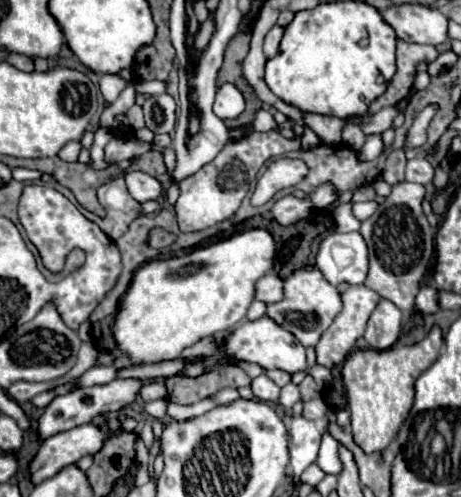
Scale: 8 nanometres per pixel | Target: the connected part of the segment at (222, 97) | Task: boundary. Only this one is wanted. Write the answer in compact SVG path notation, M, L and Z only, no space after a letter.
M225 83L217 89L217 97L213 103L213 113L219 119L233 119L237 115L241 115L245 109L245 99L239 93L239 89L233 83Z

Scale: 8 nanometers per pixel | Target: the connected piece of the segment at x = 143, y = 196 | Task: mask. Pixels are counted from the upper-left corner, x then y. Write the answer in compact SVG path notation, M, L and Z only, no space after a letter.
M129 171L125 175L125 183L127 183L127 189L129 189L129 193L133 195L135 201L159 199L159 195L163 191L161 183L155 177L143 173L143 171Z

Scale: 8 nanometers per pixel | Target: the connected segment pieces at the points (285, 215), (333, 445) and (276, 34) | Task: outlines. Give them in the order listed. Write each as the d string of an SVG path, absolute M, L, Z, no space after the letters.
M285 195L279 201L275 201L275 205L271 207L271 215L281 225L293 225L305 219L305 215L309 215L311 209L313 203L309 203L309 199L297 199L293 195Z
M323 433L317 465L325 473L331 473L331 475L339 475L343 471L343 463L339 459L339 445L337 445L337 441L329 433Z
M275 25L275 27L267 33L267 37L265 37L265 45L263 45L263 51L265 51L265 57L267 57L267 59L271 59L271 57L277 55L281 37L283 37L283 27L279 27L279 25Z

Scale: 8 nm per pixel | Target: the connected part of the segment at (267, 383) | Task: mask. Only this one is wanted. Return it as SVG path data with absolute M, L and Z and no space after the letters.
M259 375L257 379L253 379L251 389L259 401L269 401L269 403L275 403L279 399L279 391L281 391L267 375Z

